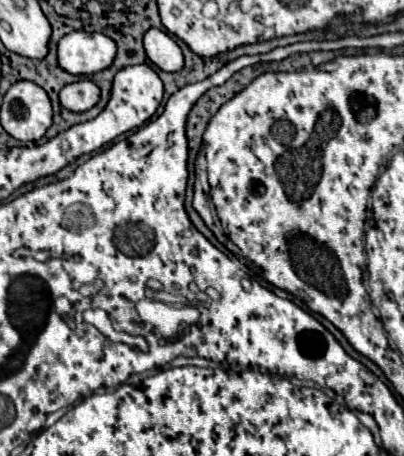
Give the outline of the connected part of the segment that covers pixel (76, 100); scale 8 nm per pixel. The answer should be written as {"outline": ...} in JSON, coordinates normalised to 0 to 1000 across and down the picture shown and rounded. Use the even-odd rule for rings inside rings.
{"outline":[[[228,175],[168,184],[149,202],[149,228],[178,246],[213,246],[248,219],[248,193]]]}

